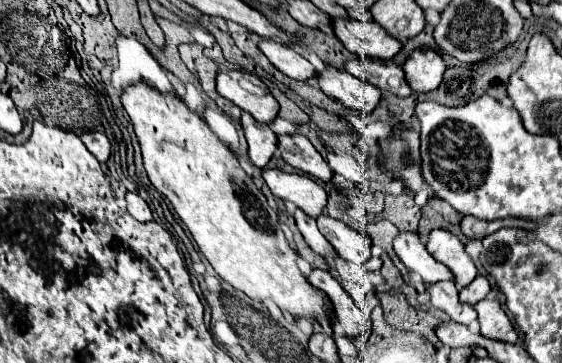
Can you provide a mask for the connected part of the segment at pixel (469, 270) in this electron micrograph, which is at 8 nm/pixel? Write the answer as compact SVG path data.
M433 230L429 234L427 242L429 254L451 268L455 274L455 284L459 288L471 284L477 276L477 268L471 260L471 256L465 252L465 244L459 240L459 236L447 232L447 230Z

